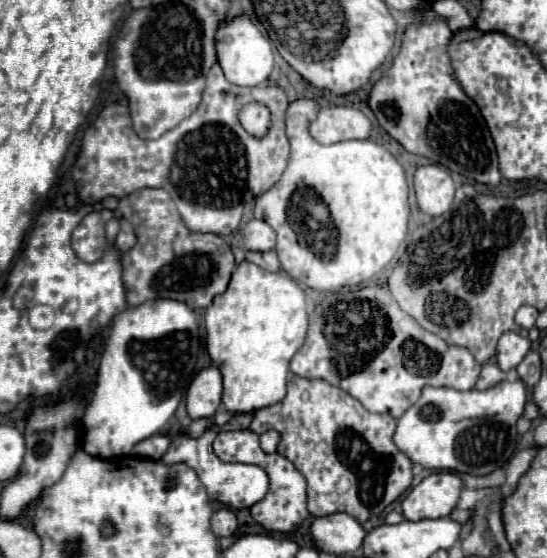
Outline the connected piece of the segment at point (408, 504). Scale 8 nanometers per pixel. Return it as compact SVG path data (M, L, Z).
M451 471L431 473L403 499L403 515L409 521L451 515L463 491L463 481Z

